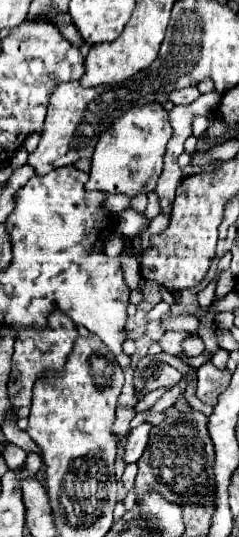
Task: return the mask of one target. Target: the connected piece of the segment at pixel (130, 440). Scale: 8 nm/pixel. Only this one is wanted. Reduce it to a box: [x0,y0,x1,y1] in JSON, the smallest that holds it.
[116,424,150,464]

